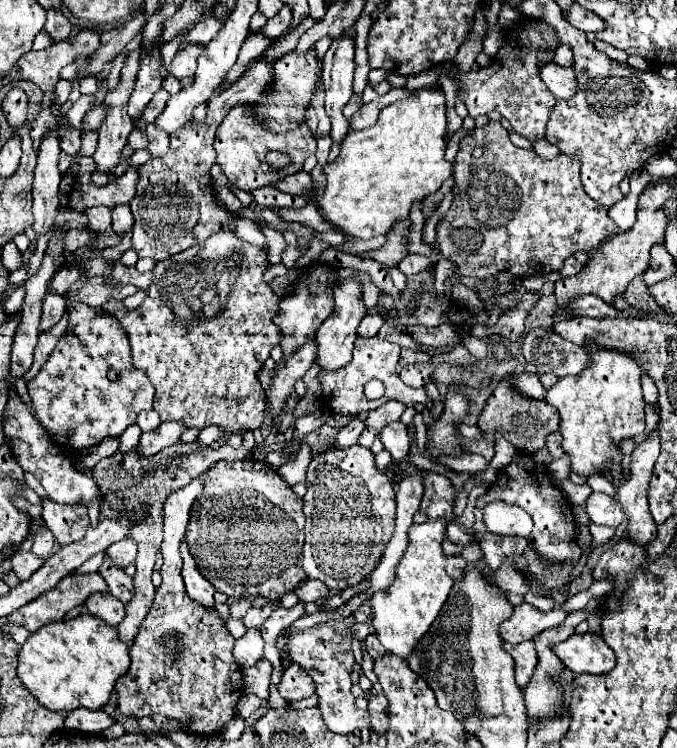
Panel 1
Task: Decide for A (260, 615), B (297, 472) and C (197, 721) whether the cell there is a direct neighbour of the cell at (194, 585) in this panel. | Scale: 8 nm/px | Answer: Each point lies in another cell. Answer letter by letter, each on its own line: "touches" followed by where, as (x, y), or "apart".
A: apart
B: apart
C: touches (183, 581)

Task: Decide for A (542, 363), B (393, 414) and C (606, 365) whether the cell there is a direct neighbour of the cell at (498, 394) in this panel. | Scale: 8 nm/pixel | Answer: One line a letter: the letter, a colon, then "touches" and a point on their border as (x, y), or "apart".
A: apart
B: apart
C: touches (556, 409)

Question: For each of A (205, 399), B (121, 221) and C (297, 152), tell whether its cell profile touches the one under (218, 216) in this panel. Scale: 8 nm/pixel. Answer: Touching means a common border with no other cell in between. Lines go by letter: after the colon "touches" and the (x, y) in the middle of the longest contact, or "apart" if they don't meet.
A: touches (208, 238)
B: touches (132, 216)
C: touches (220, 124)

